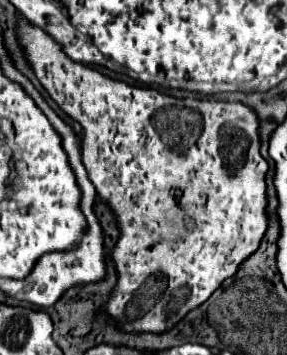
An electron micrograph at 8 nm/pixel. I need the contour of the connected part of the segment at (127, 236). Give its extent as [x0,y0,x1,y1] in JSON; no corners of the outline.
[19,19,267,333]

